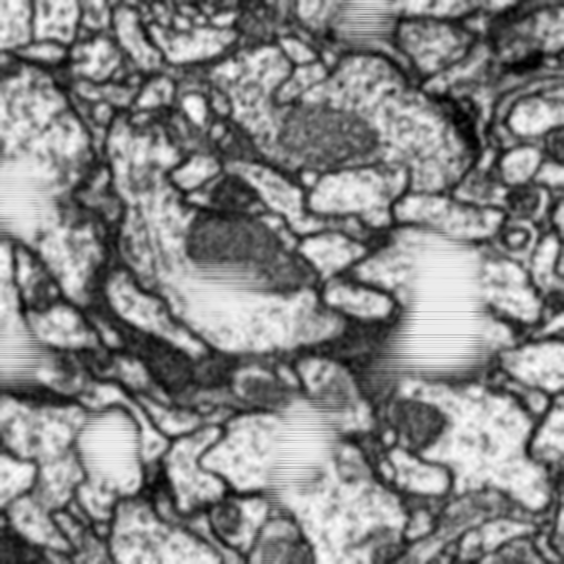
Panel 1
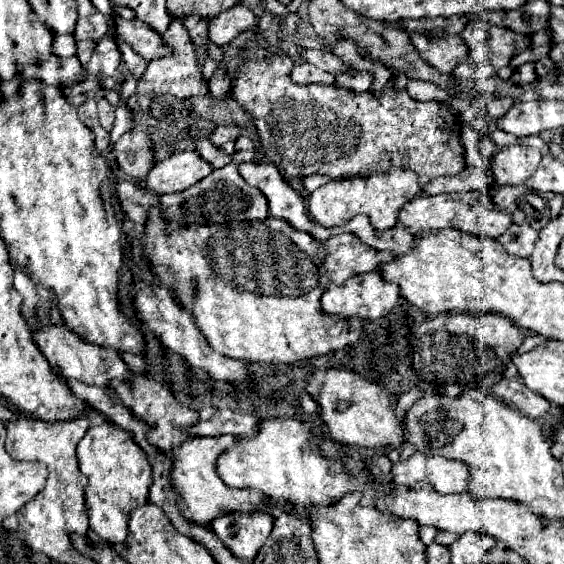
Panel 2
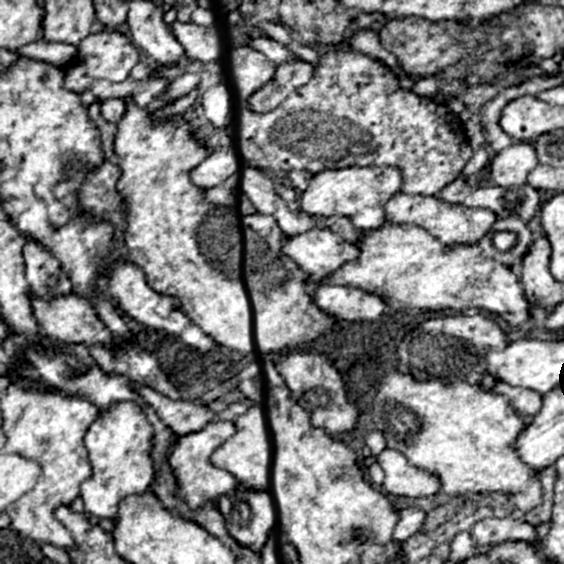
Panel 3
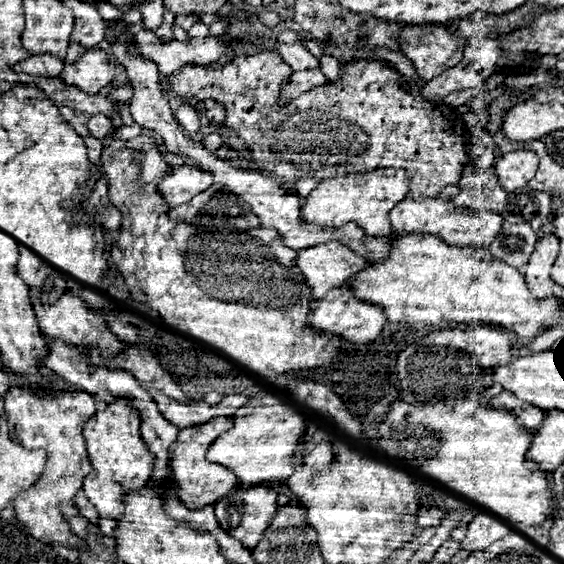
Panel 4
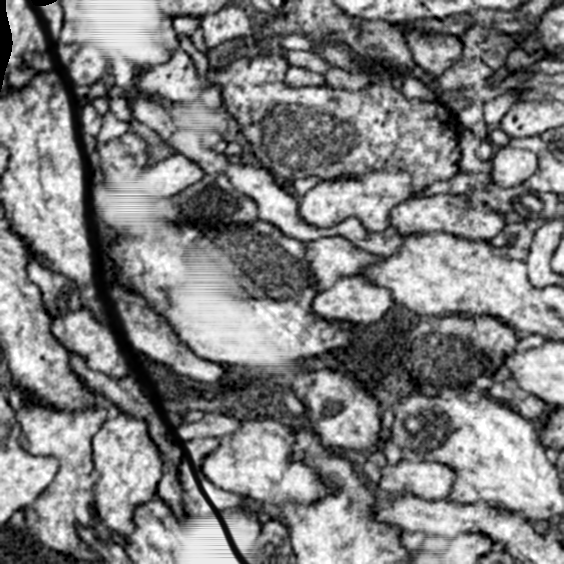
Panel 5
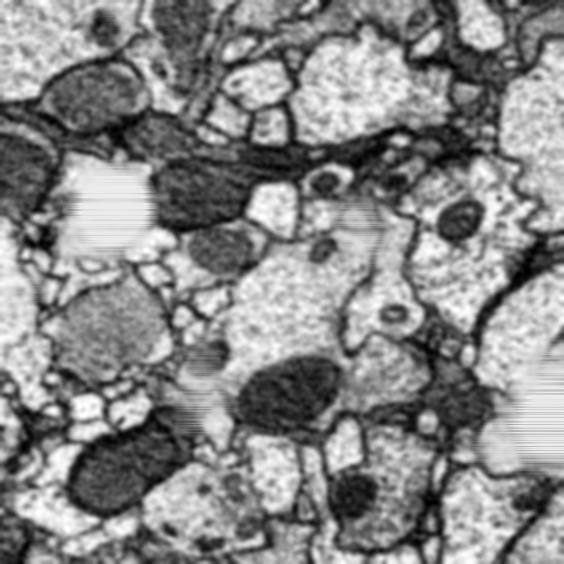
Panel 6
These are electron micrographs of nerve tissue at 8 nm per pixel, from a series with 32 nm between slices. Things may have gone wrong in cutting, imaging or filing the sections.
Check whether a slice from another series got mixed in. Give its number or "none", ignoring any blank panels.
6

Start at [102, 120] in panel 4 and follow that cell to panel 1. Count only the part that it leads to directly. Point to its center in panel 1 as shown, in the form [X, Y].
[104, 114]

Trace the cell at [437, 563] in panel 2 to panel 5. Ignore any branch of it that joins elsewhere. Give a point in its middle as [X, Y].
[425, 563]

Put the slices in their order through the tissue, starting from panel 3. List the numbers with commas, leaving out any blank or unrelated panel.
3, 1, 4, 5, 2

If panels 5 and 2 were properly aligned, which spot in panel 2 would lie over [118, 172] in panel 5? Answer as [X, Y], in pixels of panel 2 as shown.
[132, 166]

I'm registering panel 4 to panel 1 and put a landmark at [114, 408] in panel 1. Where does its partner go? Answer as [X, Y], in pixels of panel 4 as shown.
[120, 396]

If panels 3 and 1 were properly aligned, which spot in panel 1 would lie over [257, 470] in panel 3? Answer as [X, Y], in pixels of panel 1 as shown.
[242, 472]

